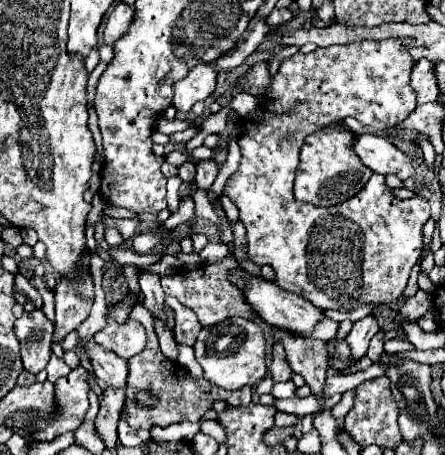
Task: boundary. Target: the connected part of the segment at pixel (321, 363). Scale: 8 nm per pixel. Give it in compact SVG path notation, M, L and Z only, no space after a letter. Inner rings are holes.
M270 327L270 339L284 345L290 369L306 379L306 383L312 387L312 393L320 395L328 369L328 341L302 339L276 327Z

